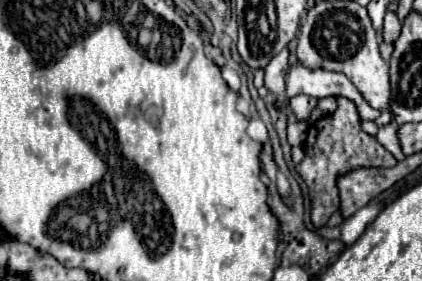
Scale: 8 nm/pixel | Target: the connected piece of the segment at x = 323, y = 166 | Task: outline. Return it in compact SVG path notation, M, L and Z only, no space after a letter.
M338 97L338 109L310 125L308 137L304 141L304 161L296 165L296 171L306 181L312 197L312 223L314 227L324 227L334 211L340 209L340 191L336 179L360 167L394 167L396 159L360 127L360 115L350 99Z

